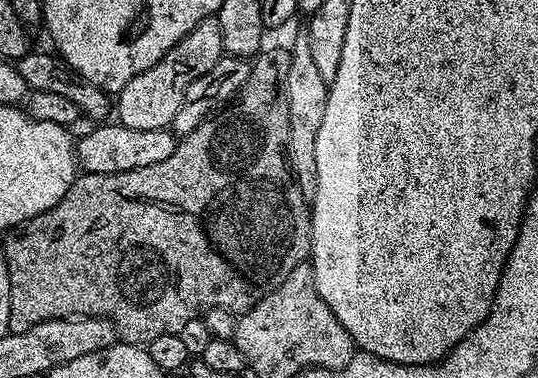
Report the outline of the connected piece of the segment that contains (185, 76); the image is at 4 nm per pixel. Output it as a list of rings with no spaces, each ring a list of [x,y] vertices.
[[[218,16],[206,17],[180,39],[174,47],[163,56],[149,71],[141,71],[141,75],[133,75],[129,83],[117,94],[113,109],[119,117],[118,124],[133,127],[137,131],[153,131],[170,126],[173,115],[177,115],[177,107],[181,107],[181,99],[185,99],[185,91],[205,71],[213,71],[213,67],[224,56],[221,43],[221,23]]]

